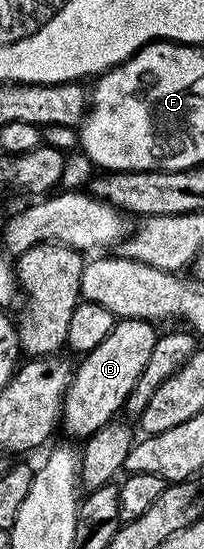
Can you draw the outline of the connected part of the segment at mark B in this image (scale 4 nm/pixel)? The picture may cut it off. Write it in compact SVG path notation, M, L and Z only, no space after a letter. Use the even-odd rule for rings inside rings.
M118 320L111 335L99 343L89 353L80 358L81 366L76 366L73 382L65 393L65 403L61 407L60 424L63 433L69 437L84 439L90 437L99 427L114 420L122 412L122 405L127 399L140 373L147 365L151 351L159 333L148 321Z

